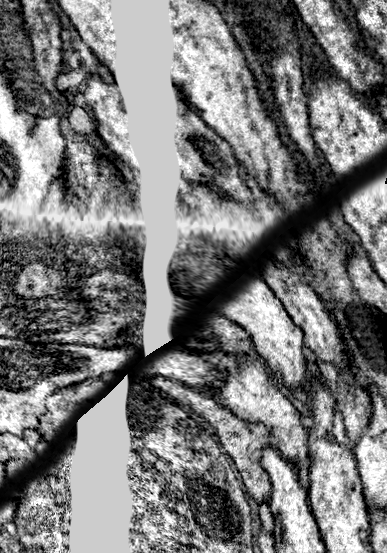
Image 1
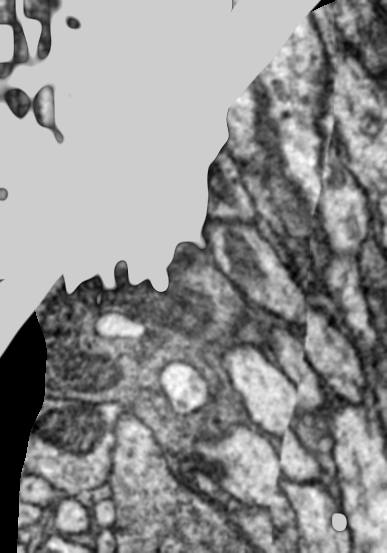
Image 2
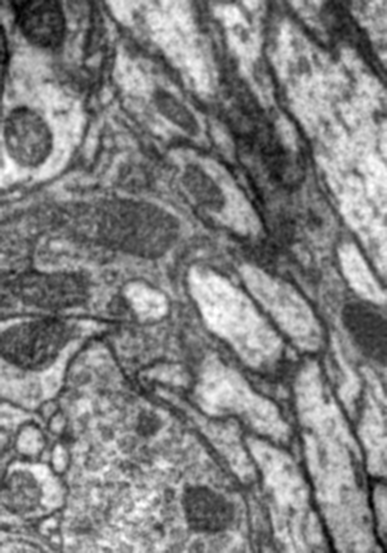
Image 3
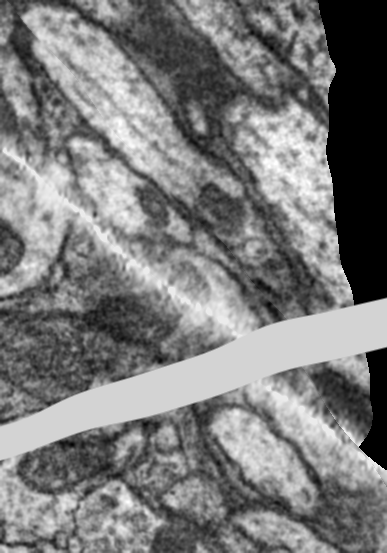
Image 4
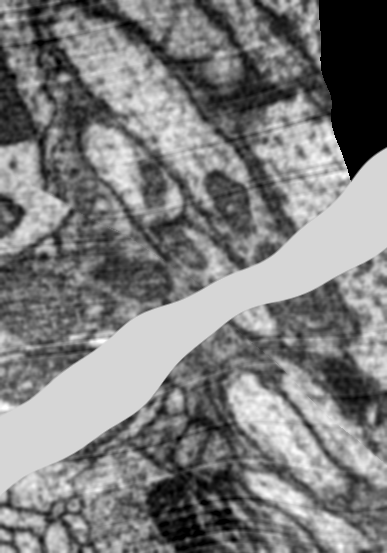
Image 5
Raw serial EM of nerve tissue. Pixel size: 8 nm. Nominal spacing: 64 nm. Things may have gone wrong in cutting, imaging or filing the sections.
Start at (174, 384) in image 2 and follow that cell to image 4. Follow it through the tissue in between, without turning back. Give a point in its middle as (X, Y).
(165, 435)

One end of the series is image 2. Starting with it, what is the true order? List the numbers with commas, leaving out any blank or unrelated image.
2, 3, 1, 4, 5

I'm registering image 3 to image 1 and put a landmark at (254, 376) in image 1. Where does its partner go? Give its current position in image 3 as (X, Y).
(231, 382)

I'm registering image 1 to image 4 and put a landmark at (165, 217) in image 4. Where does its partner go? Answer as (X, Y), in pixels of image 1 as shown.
(234, 186)

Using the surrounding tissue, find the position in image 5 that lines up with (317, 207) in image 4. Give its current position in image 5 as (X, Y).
(314, 190)

